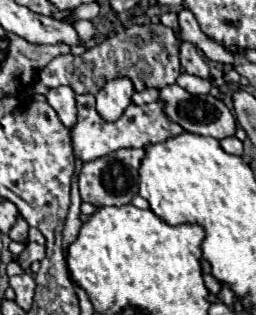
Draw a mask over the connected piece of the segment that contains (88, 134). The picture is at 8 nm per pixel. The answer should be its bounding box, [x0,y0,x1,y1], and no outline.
[70,94,182,162]

